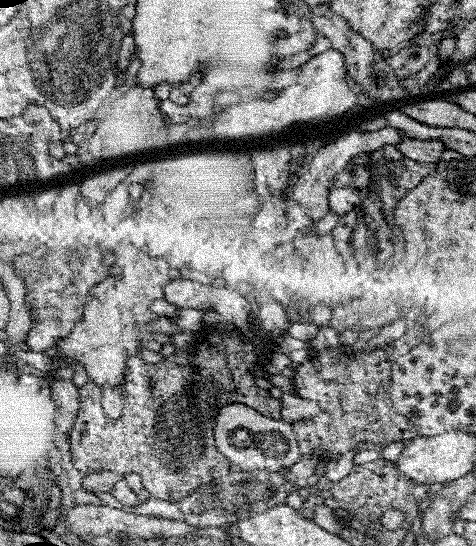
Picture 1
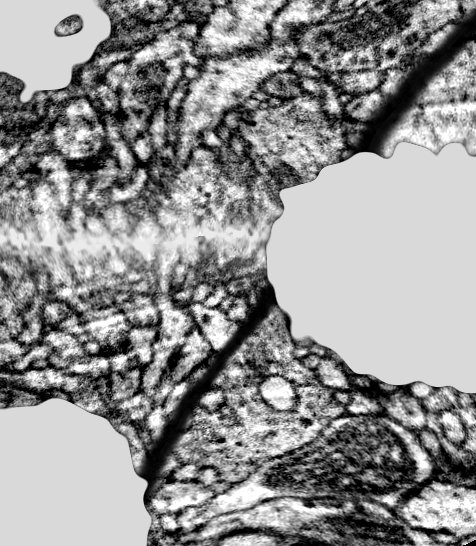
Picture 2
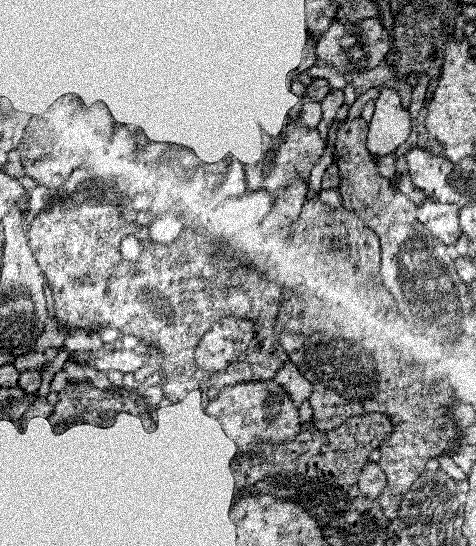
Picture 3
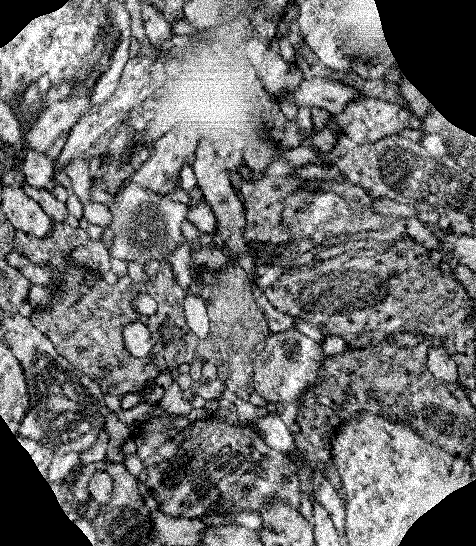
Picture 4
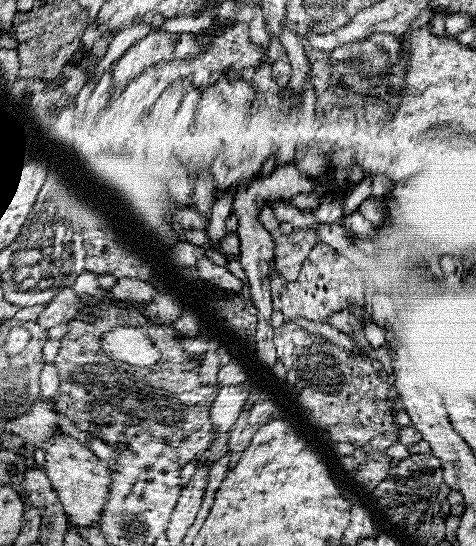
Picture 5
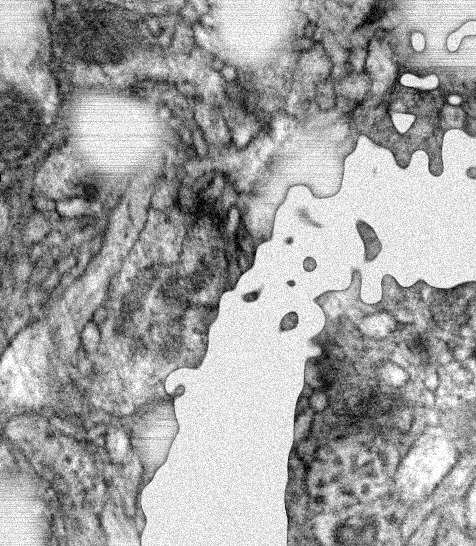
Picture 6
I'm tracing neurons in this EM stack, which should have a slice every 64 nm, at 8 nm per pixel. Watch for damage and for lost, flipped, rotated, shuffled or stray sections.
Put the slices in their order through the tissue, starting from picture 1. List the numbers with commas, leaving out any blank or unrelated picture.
1, 6, 2, 5, 4, 3

